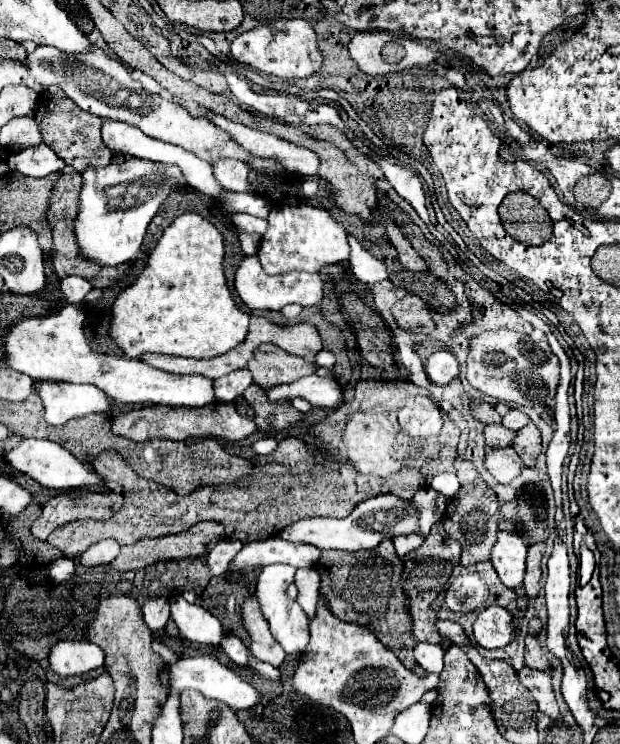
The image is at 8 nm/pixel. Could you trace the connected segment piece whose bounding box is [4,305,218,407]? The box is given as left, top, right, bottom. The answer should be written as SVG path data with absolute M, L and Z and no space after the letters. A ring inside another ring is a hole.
M64 305L52 315L28 317L10 327L4 337L4 347L14 347L14 371L26 373L34 381L56 379L66 383L92 383L98 385L110 399L128 405L156 403L172 407L204 407L218 401L212 381L208 377L172 375L150 367L138 359L94 353L88 347L82 331L84 317L86 315L80 305Z

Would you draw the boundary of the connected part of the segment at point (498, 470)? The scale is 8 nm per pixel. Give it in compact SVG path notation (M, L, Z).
M512 447L488 449L484 455L484 467L498 483L510 483L522 471L522 461Z

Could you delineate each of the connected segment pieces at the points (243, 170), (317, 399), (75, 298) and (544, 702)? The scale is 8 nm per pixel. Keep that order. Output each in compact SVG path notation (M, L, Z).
M218 159L214 163L214 175L228 191L246 191L254 193L254 187L248 183L248 165L238 159Z
M318 375L302 377L298 383L284 387L284 395L288 395L288 397L300 395L300 397L308 399L308 403L312 407L318 407L318 409L336 409L342 405L340 385L334 379L324 379Z
M70 275L70 277L60 279L60 291L64 293L66 303L82 303L90 289L92 289L92 285L82 277L76 277L76 275L72 277Z
M522 667L518 671L518 679L532 693L532 697L536 699L536 703L538 703L538 707L544 715L548 715L548 717L558 715L558 705L556 705L556 699L554 699L550 675L546 671L536 671L536 669L530 669L530 667Z

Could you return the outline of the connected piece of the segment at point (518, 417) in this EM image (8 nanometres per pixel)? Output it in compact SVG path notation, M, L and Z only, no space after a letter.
M510 409L504 415L504 419L502 419L502 425L508 427L508 429L512 429L512 431L520 431L528 423L530 423L530 417L526 417L526 413L522 413L518 409Z

